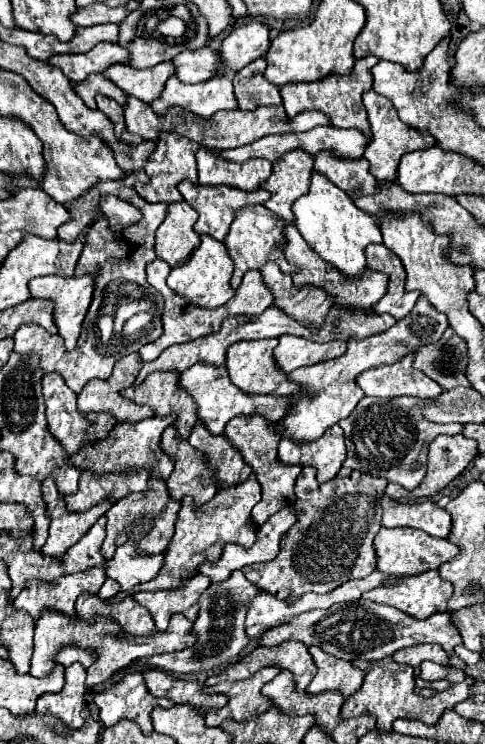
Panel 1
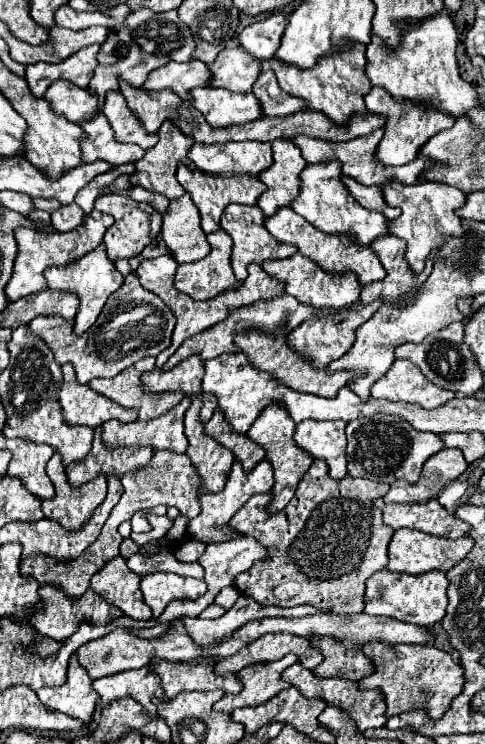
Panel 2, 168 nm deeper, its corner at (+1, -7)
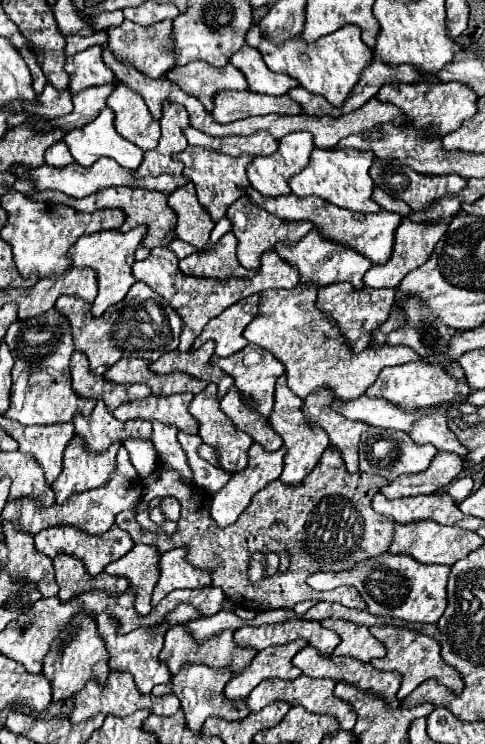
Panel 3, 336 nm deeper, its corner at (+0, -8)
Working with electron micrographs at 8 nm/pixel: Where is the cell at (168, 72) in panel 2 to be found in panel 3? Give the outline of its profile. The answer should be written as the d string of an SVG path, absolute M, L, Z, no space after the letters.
M192 62L168 70L166 78L178 84L186 94L198 98L208 112L212 112L212 96L216 96L216 92L248 90L244 74L232 64L226 68L214 68L208 62Z

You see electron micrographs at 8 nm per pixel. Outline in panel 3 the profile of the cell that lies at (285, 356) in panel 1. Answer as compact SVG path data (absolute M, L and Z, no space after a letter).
M328 284L324 288L318 290L318 302L316 306L322 312L328 312L332 318L336 318L342 334L350 340L352 350L360 352L366 350L372 344L372 332L384 322L388 320L388 312L394 304L394 294L396 288L360 288L356 290L352 284Z

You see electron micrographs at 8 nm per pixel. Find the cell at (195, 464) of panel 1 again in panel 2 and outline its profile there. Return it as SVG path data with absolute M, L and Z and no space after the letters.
M193 399L185 413L185 435L189 439L189 449L185 455L191 459L199 475L199 493L215 493L223 489L235 457L231 451L203 433L203 425L199 423L199 409L201 401Z

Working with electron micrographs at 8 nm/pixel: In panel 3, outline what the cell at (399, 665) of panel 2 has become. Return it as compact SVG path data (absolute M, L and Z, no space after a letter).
M380 624L380 628L370 628L370 634L376 636L388 650L388 654L384 658L376 658L376 660L370 660L370 664L374 668L380 668L380 670L396 670L402 674L402 686L398 690L398 700L404 700L416 686L420 686L424 680L428 678L438 678L440 684L448 686L450 690L454 690L456 694L462 692L464 684L462 684L462 676L452 668L448 666L442 656L440 656L440 646L434 638L430 636L424 636L416 630L408 630L408 628L402 628L402 626L392 626L392 624Z

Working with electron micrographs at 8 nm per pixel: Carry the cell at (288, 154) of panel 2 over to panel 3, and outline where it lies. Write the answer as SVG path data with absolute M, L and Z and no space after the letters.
M292 132L284 136L272 156L254 156L246 172L248 182L264 196L290 194L288 180L308 164L312 148L310 132Z

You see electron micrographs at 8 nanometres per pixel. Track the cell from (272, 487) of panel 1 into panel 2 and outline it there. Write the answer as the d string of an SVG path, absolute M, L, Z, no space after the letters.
M271 405L265 411L261 411L261 415L255 419L255 423L251 425L251 429L245 433L247 437L251 437L253 443L257 443L259 447L265 447L265 459L271 463L273 471L275 471L275 485L271 489L271 501L267 505L267 513L279 513L285 509L285 505L291 501L297 483L301 481L301 477L307 473L307 469L313 463L313 457L305 451L299 451L299 447L295 447L293 443L293 431L295 431L295 423L289 419L287 411L281 405Z

